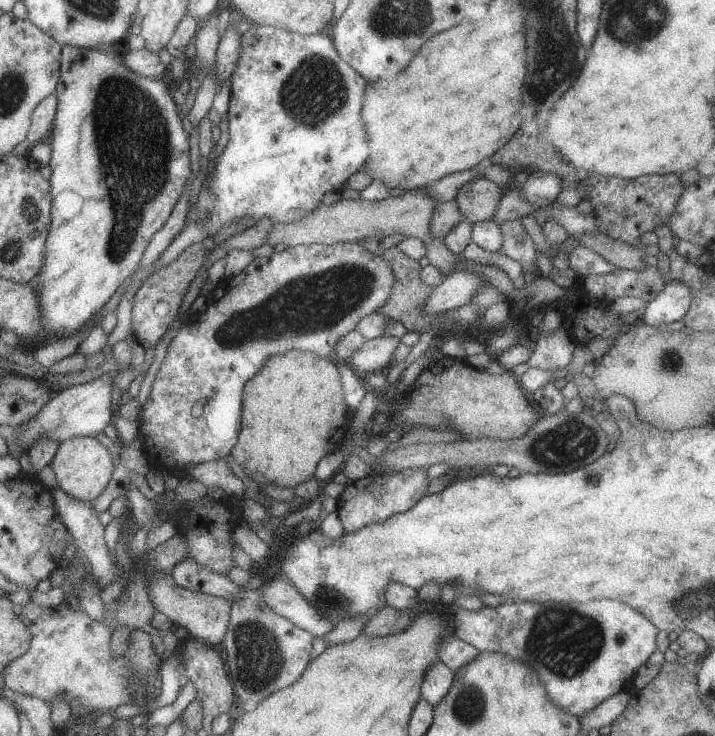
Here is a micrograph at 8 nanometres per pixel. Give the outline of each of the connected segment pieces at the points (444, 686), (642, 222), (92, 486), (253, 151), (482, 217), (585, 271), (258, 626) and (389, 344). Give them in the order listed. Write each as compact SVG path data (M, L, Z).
M442 661L434 662L424 676L421 686L421 698L430 702L434 707L450 690L454 682L454 671L450 670Z
M596 172L581 173L581 179L576 188L584 192L584 199L590 202L592 206L592 214L596 218L598 224L598 232L610 236L612 240L625 242L634 248L643 247L641 236L646 232L652 232L656 227L662 226L664 223L670 222L670 216L674 214L678 200L682 198L682 194L686 192L683 182L680 180L681 174L650 174L642 175L630 180L624 180L620 177L604 176L604 174L596 174Z
M86 436L72 438L62 443L60 452L53 462L53 470L57 475L58 486L62 486L68 494L86 502L95 502L107 491L114 480L114 472L117 469L114 463L117 464L117 461L112 456L112 452L98 438Z
M254 25L244 35L245 41L242 46L242 64L238 66L233 80L233 93L230 112L230 134L231 139L226 146L223 154L215 164L216 171L210 175L212 180L203 184L203 189L198 196L196 203L190 206L190 212L187 216L187 223L203 224L209 236L215 236L222 228L227 228L234 222L238 224L241 219L254 217L256 222L263 218L270 218L274 223L292 224L293 222L302 222L308 214L314 214L322 206L324 196L330 192L342 193L348 186L350 176L358 172L358 168L364 164L368 158L368 146L366 146L366 130L364 122L360 118L360 108L364 108L364 88L368 88L368 80L364 75L358 74L358 71L342 58L341 51L338 50L337 43L332 40L332 36L318 33L315 35L305 35L293 30L278 28L266 25Z
M480 178L460 188L455 199L460 212L473 224L487 220L494 221L502 195L502 189L496 183Z
M578 245L568 255L570 268L580 280L588 275L612 274L616 266L585 246Z
M190 558L178 564L173 575L184 588L199 593L208 591L212 595L230 598L232 602L236 602L230 632L226 636L223 650L226 653L229 672L237 687L241 706L257 707L258 702L266 700L274 692L294 686L313 665L314 640L318 636L310 630L304 630L292 618L286 618L285 615L278 614L272 606L268 606L261 588L246 590L228 576L204 568L202 564Z
M394 336L366 339L356 354L346 361L362 376L386 372L396 362L394 352L400 342L400 339Z

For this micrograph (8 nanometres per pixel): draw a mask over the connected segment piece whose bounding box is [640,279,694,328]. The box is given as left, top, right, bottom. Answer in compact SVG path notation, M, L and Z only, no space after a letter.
M672 279L652 302L644 306L640 321L648 326L663 328L676 320L683 320L692 300L694 296L690 288L684 282Z

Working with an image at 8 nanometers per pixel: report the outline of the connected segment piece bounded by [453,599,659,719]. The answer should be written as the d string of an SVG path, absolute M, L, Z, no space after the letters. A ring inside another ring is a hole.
M608 599L586 604L508 602L476 612L456 608L453 629L480 652L502 652L537 671L548 698L579 719L600 702L631 688L638 668L657 650L659 633L646 616Z

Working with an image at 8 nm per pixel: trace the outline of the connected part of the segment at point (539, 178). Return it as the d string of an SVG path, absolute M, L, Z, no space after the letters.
M533 171L524 184L520 184L522 196L537 208L543 209L557 200L564 190L564 184L557 172Z

